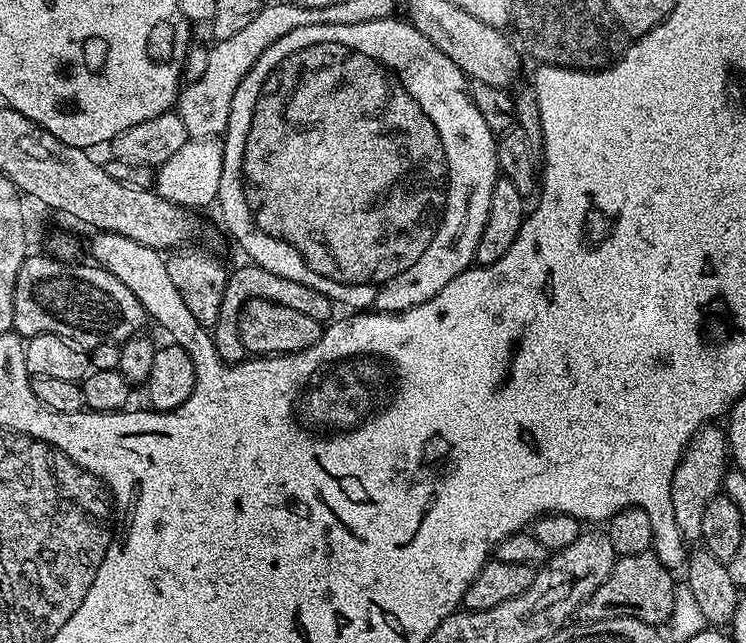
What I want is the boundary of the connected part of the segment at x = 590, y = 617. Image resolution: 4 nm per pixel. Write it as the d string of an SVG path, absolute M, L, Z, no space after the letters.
M651 550L619 557L614 570L610 570L610 578L606 578L606 582L602 582L602 586L598 586L598 590L580 604L575 617L579 623L609 621L610 618L625 616L647 624L667 625L670 610L674 610L674 590L677 586L677 581L672 578L673 573Z

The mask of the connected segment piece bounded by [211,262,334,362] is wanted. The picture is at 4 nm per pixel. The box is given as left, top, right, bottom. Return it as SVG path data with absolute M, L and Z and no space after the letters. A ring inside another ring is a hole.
M244 262L241 268L235 269L233 267L228 273L226 290L222 294L222 310L218 310L218 318L211 329L214 350L218 350L218 354L225 362L235 362L241 359L240 312L246 306L248 300L298 302L300 312L306 314L306 318L314 318L321 322L328 322L333 319L334 302L326 294L322 294L302 282L294 282L294 278L282 278L282 274L274 274L260 264Z

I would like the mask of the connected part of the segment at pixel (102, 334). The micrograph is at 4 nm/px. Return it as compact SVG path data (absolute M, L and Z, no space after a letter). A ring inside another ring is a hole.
M29 254L22 262L22 270L18 270L18 282L13 290L12 326L16 335L27 338L38 334L58 334L85 350L91 350L109 342L125 344L143 329L140 327L146 322L144 308L114 274L91 263L72 264L76 262L65 262L51 254L43 255Z

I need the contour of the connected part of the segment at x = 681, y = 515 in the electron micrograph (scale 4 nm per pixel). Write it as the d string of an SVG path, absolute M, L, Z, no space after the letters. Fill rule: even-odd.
M709 422L694 433L684 447L670 486L670 515L678 522L685 541L700 540L702 514L706 514L706 506L710 506L710 502L714 502L714 498L721 495L724 474L729 468L730 449L725 429L719 423Z

